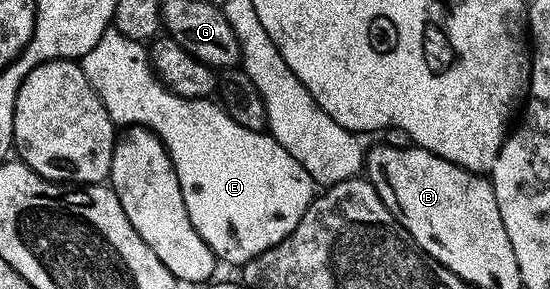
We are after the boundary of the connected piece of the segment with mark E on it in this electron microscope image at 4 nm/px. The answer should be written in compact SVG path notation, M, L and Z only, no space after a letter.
M106 31L94 48L82 56L80 66L115 125L122 129L147 127L160 137L176 169L180 193L184 193L184 209L188 209L196 233L204 237L214 256L237 264L246 263L284 241L284 237L300 225L300 217L304 217L316 194L314 178L269 133L244 129L244 125L240 125L240 121L232 118L221 102L213 98L185 99L172 93L158 80L150 66L149 50L139 40L124 37L119 31Z

